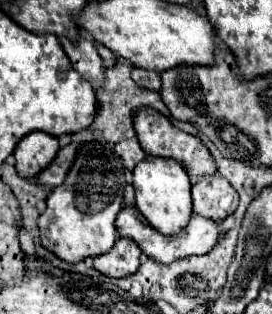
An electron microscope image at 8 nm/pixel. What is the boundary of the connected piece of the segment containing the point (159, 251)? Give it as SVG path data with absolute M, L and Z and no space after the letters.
M122 208L120 212L118 212L118 216L116 216L116 222L114 222L114 226L116 226L116 232L122 236L122 238L130 238L130 240L134 240L136 244L138 244L138 248L148 256L148 258L152 258L152 260L156 260L156 262L160 262L160 264L170 264L170 262L174 262L174 260L180 260L180 258L188 258L188 256L200 256L200 254L206 254L206 252L210 252L214 246L216 246L216 242L220 240L220 232L218 232L218 224L220 222L212 222L212 220L208 220L208 218L202 218L202 216L192 216L190 218L190 222L188 222L188 226L182 230L182 232L178 232L178 234L174 234L174 236L162 236L158 230L154 230L152 226L148 226L148 222L144 220L144 216L136 210L136 208Z

